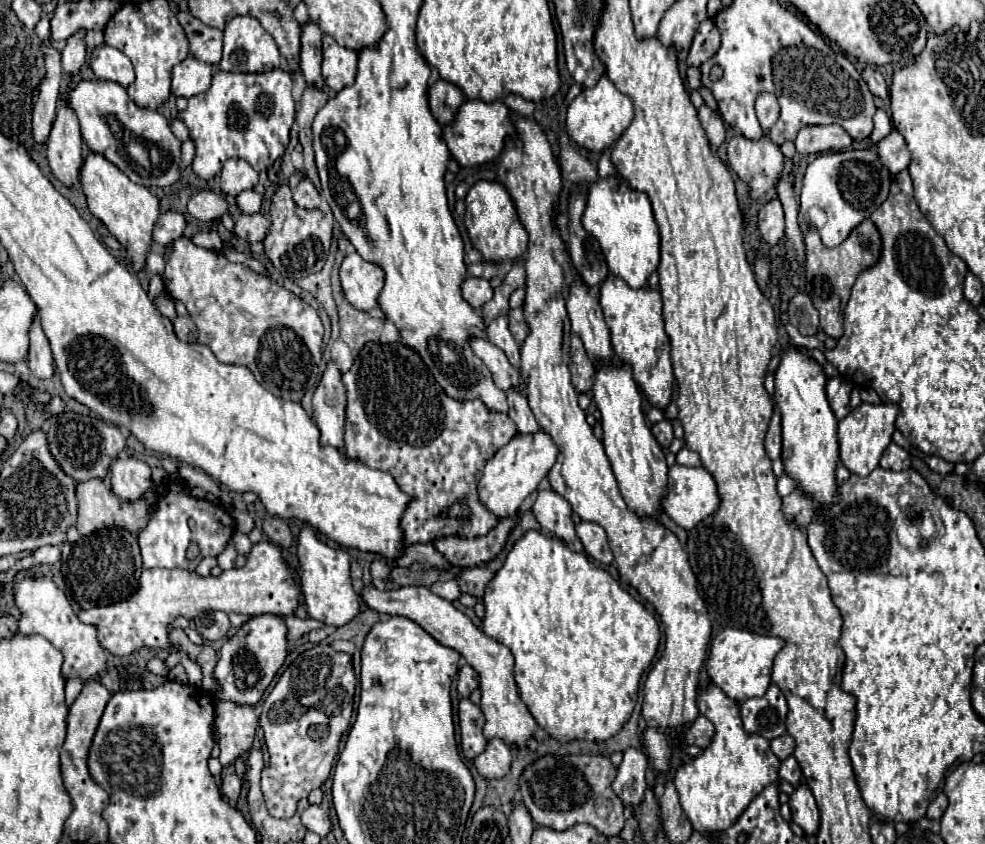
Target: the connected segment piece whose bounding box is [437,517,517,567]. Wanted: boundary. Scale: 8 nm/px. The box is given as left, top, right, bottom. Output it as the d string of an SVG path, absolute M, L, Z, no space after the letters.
M513 517L501 519L487 535L473 537L473 539L443 537L437 541L437 551L443 553L443 557L447 561L451 561L455 567L483 565L483 563L491 561L501 551L507 535L515 523L517 521Z

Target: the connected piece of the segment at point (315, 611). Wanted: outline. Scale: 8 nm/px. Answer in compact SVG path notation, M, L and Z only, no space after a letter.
M307 523L297 537L297 553L301 563L301 589L309 617L331 627L343 627L353 621L361 611L361 605L359 595L353 591L349 579L349 555L319 541L315 531Z

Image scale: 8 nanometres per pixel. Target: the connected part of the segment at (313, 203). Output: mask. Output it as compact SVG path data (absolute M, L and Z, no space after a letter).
M305 177L305 179L301 179L301 183L293 189L293 201L299 205L299 207L303 207L303 209L317 209L319 207L319 193L317 193L317 189L313 187L313 183Z

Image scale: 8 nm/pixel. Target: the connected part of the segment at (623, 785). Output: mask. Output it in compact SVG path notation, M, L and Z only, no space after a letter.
M629 747L617 767L617 777L613 781L613 791L625 805L639 805L643 791L647 787L647 755L635 747Z

